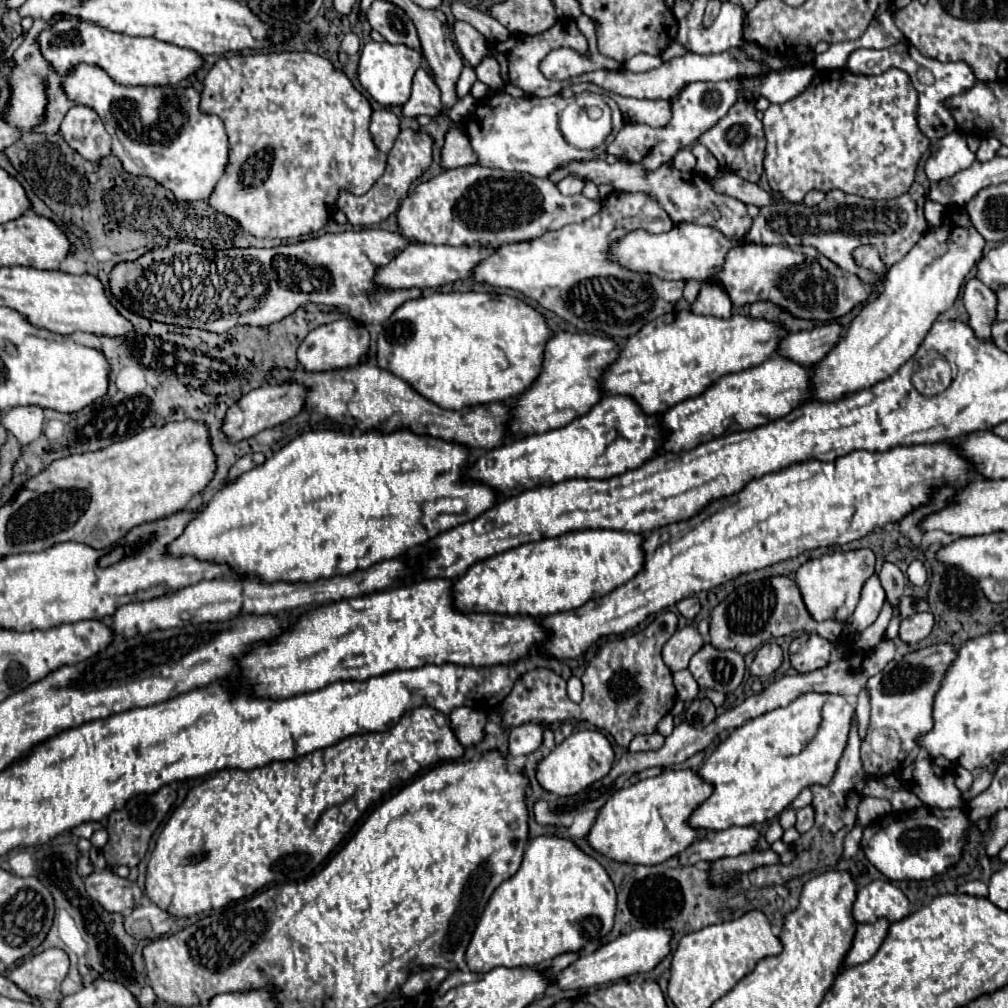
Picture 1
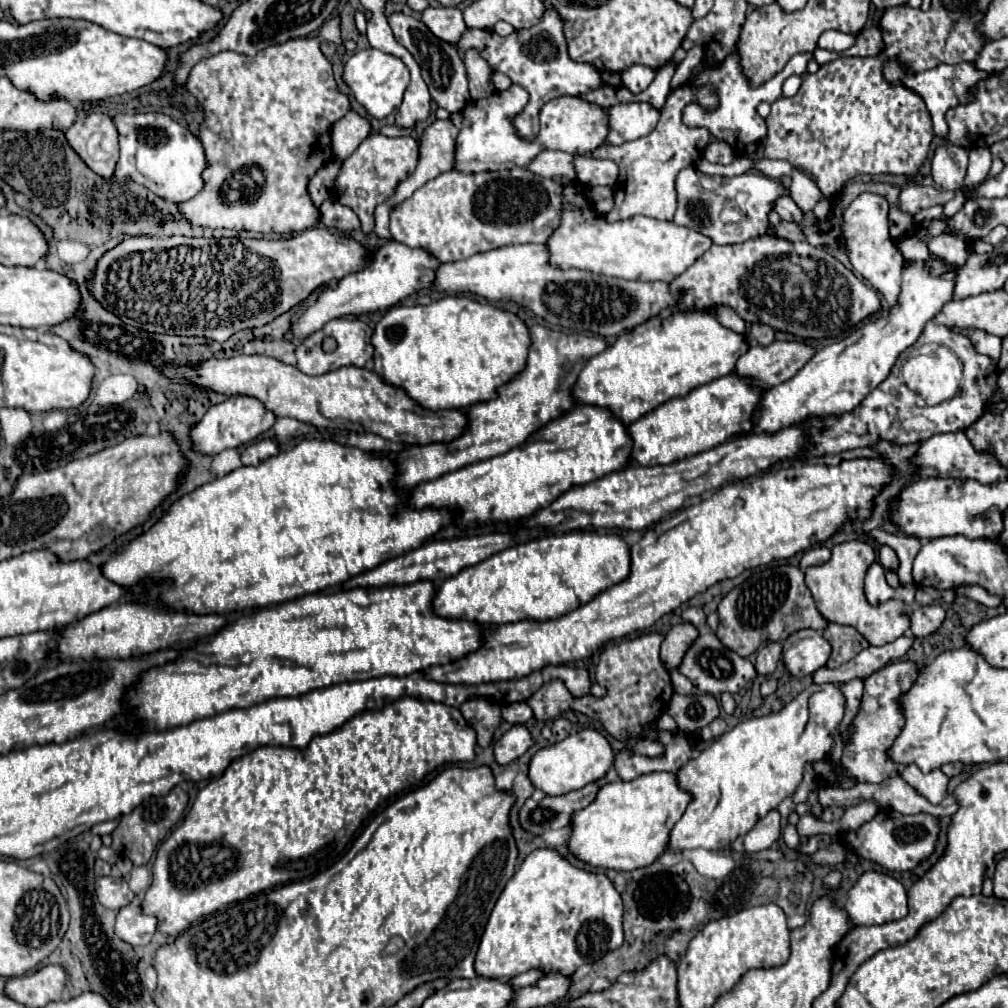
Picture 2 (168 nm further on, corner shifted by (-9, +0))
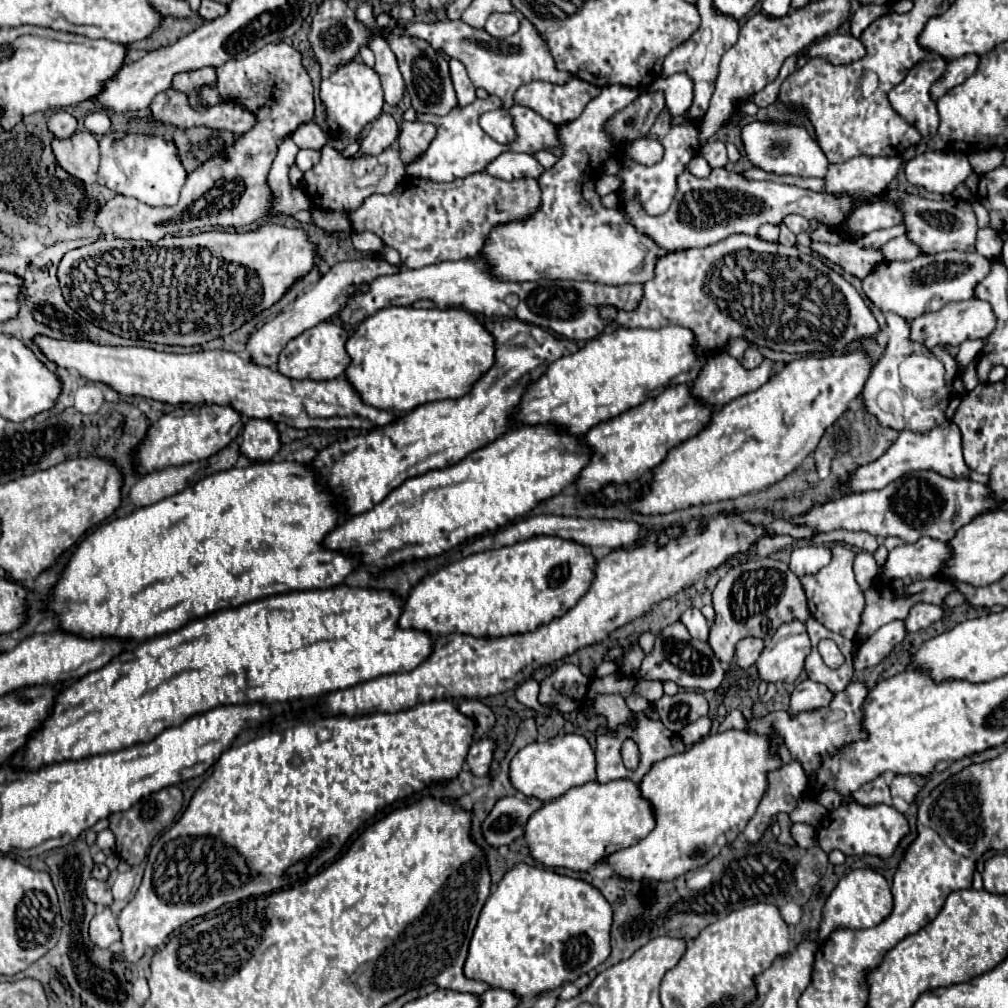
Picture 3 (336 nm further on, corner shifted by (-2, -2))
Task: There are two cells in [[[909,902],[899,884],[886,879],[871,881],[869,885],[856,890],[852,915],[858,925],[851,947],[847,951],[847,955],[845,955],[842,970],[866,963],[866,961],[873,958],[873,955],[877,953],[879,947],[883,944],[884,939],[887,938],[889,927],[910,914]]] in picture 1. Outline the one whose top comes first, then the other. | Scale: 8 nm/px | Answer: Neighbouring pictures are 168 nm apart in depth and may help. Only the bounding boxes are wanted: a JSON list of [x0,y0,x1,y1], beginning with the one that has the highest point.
[[852,879,910,924],[842,919,891,970]]

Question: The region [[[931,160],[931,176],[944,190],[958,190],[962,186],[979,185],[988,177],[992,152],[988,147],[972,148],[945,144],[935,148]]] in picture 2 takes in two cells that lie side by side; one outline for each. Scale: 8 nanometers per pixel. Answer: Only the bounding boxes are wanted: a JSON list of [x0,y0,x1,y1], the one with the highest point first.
[[931,143,969,190],[964,147,992,186]]

